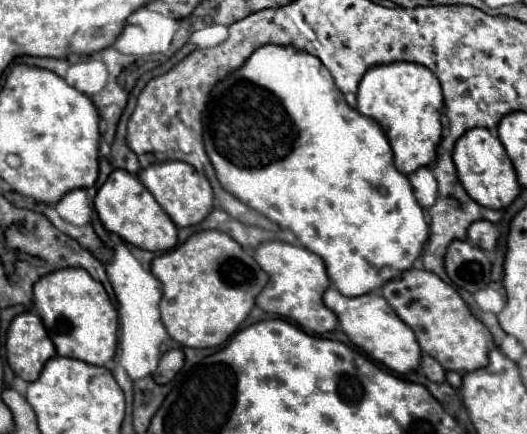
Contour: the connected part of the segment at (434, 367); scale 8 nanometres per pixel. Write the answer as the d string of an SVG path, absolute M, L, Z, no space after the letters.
M423 355L421 369L423 369L423 373L427 375L429 381L433 381L433 383L443 383L445 381L445 369L431 355Z

